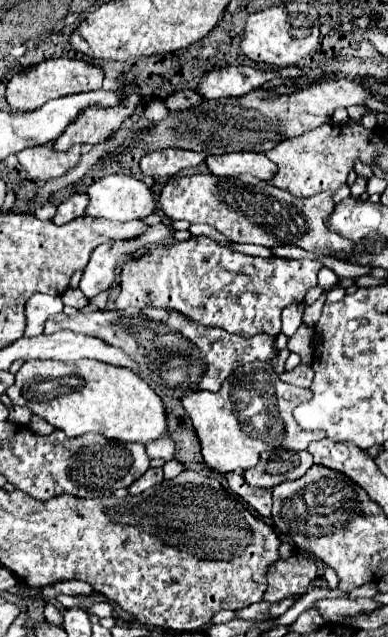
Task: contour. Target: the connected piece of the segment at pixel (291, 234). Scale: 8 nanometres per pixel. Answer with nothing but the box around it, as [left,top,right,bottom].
[159,173,353,257]

